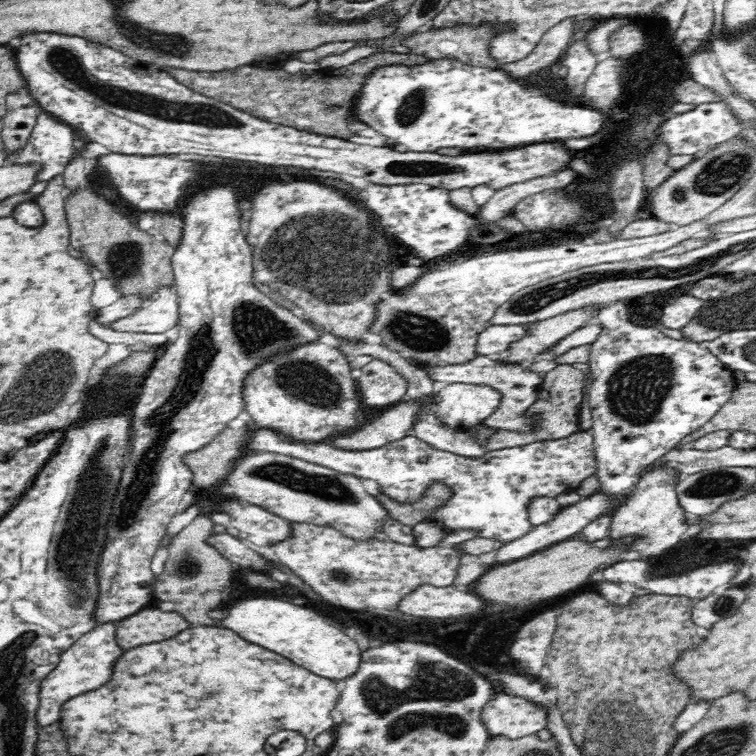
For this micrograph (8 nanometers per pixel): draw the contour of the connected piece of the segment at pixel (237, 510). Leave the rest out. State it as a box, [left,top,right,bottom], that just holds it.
[219,499,292,546]

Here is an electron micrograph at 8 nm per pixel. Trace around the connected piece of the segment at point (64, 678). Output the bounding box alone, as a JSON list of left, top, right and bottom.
[36,623,122,727]

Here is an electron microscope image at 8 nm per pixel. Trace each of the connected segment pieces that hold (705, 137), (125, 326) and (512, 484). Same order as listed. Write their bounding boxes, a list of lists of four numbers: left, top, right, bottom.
[[655,101,742,154],[109,286,179,334],[244,426,596,543]]

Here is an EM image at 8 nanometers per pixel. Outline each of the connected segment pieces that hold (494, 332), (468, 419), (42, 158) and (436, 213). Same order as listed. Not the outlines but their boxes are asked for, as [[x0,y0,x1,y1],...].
[[476,325,526,357],[437,382,501,430],[6,111,76,182],[363,182,476,266]]

